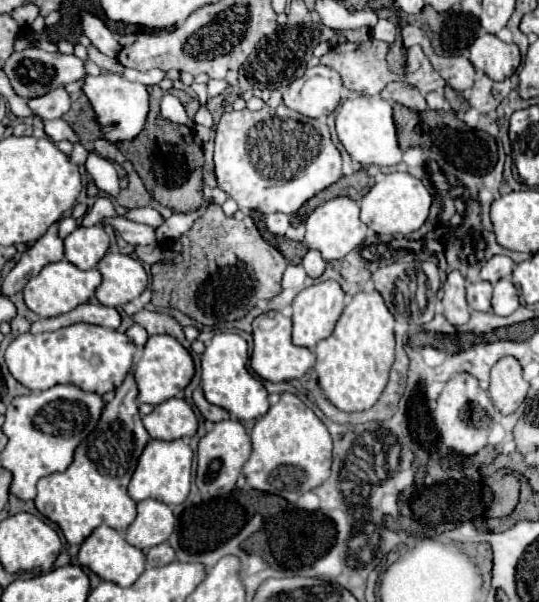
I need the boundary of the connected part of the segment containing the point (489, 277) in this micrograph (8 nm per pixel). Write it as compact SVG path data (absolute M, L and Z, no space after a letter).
M495 255L493 259L489 259L487 263L485 263L485 267L481 269L481 279L485 279L485 281L489 281L489 283L497 283L499 279L511 279L512 283L512 275L511 271L513 271L513 259L509 259L509 257L505 257L505 255Z

